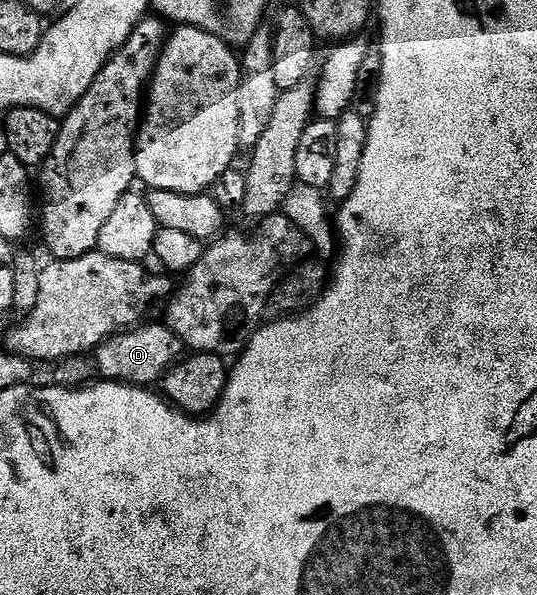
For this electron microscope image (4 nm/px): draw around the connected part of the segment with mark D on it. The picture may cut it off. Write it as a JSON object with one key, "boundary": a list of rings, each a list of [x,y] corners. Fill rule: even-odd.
{"boundary":[[[143,321],[130,329],[116,331],[95,348],[95,369],[104,380],[150,388],[158,384],[180,358],[181,344],[173,329],[163,321],[147,322]]]}

